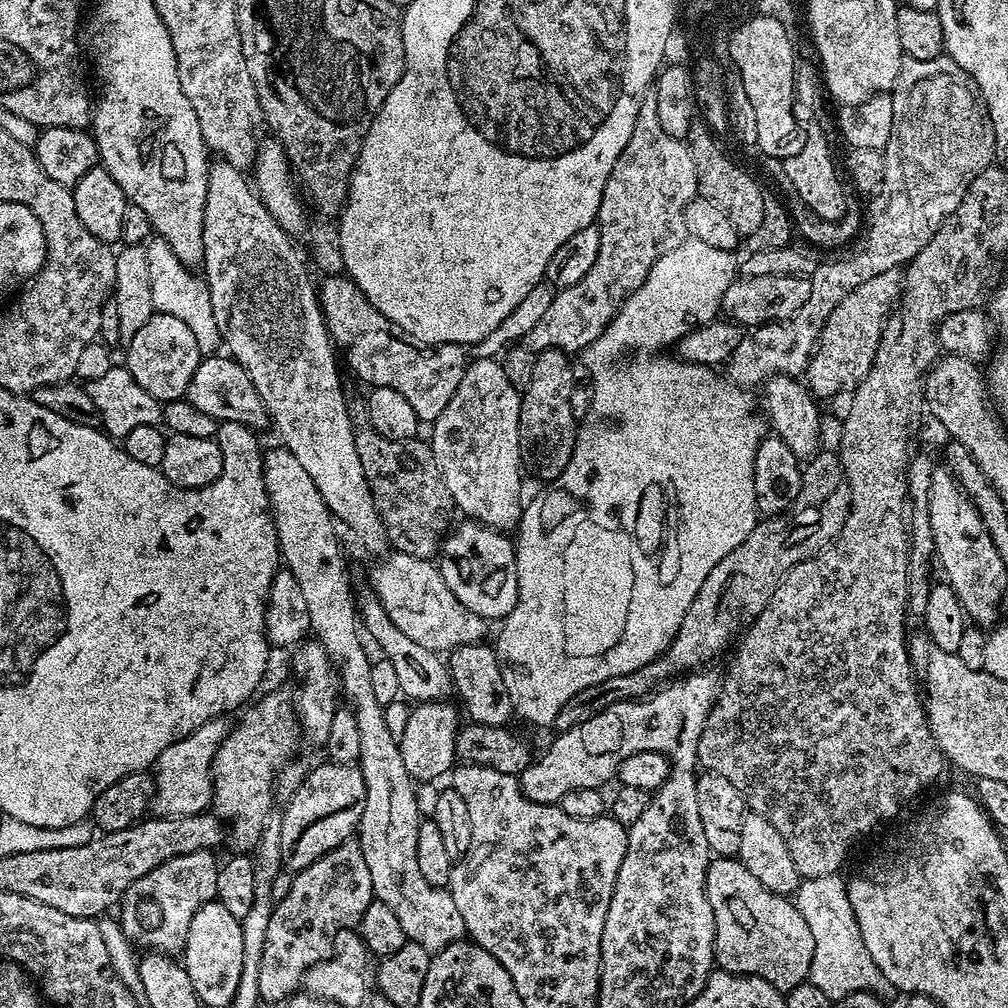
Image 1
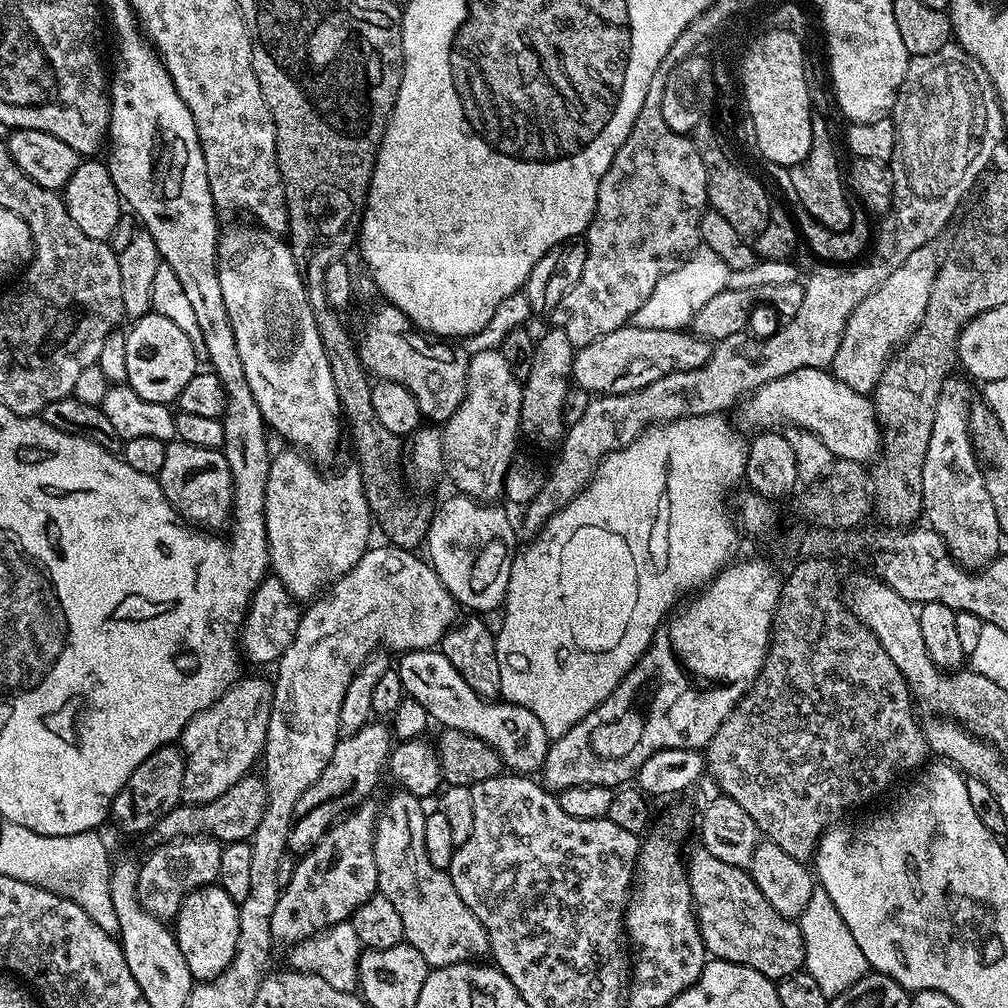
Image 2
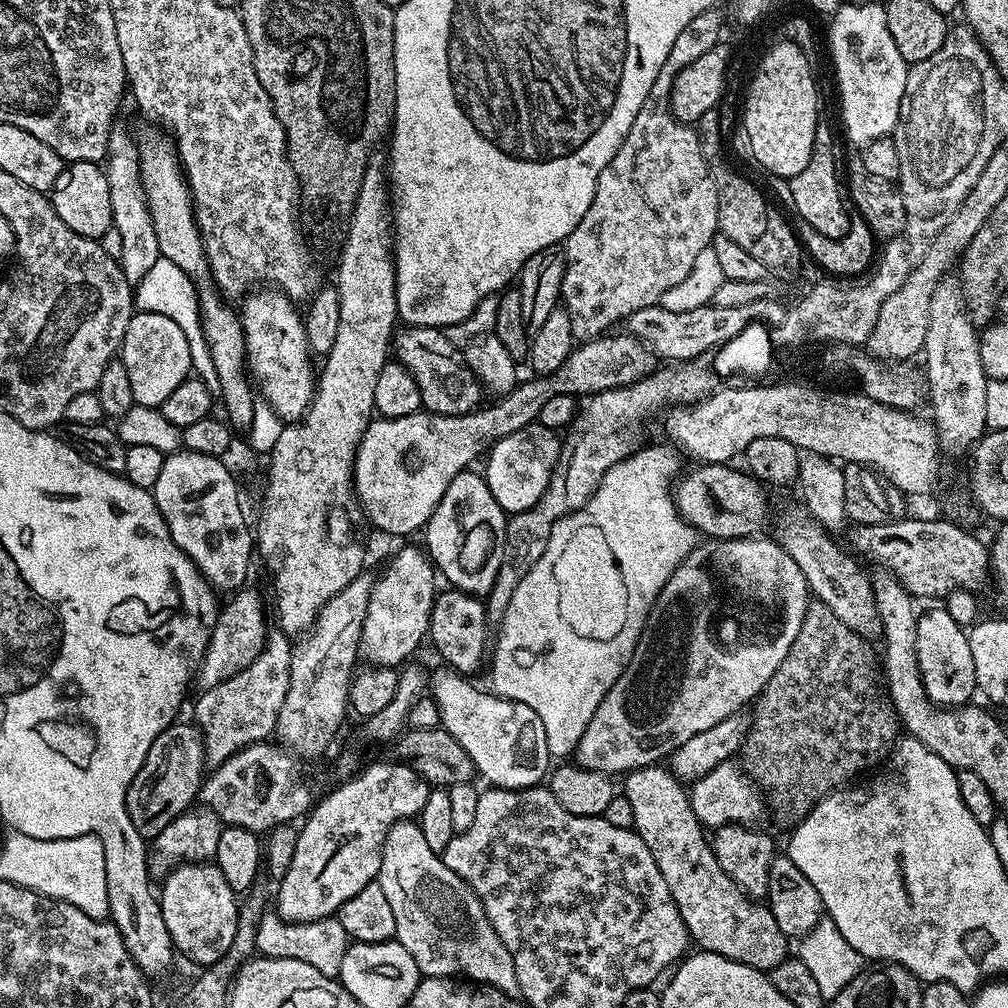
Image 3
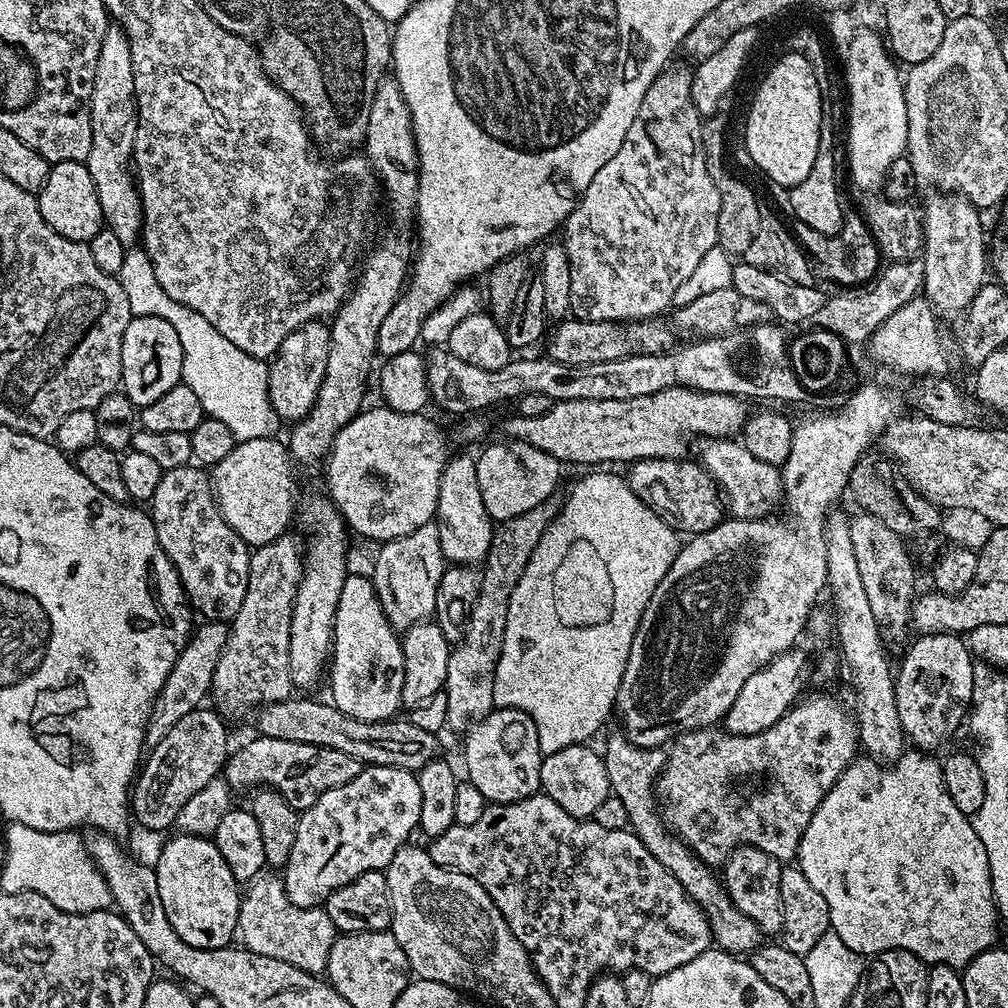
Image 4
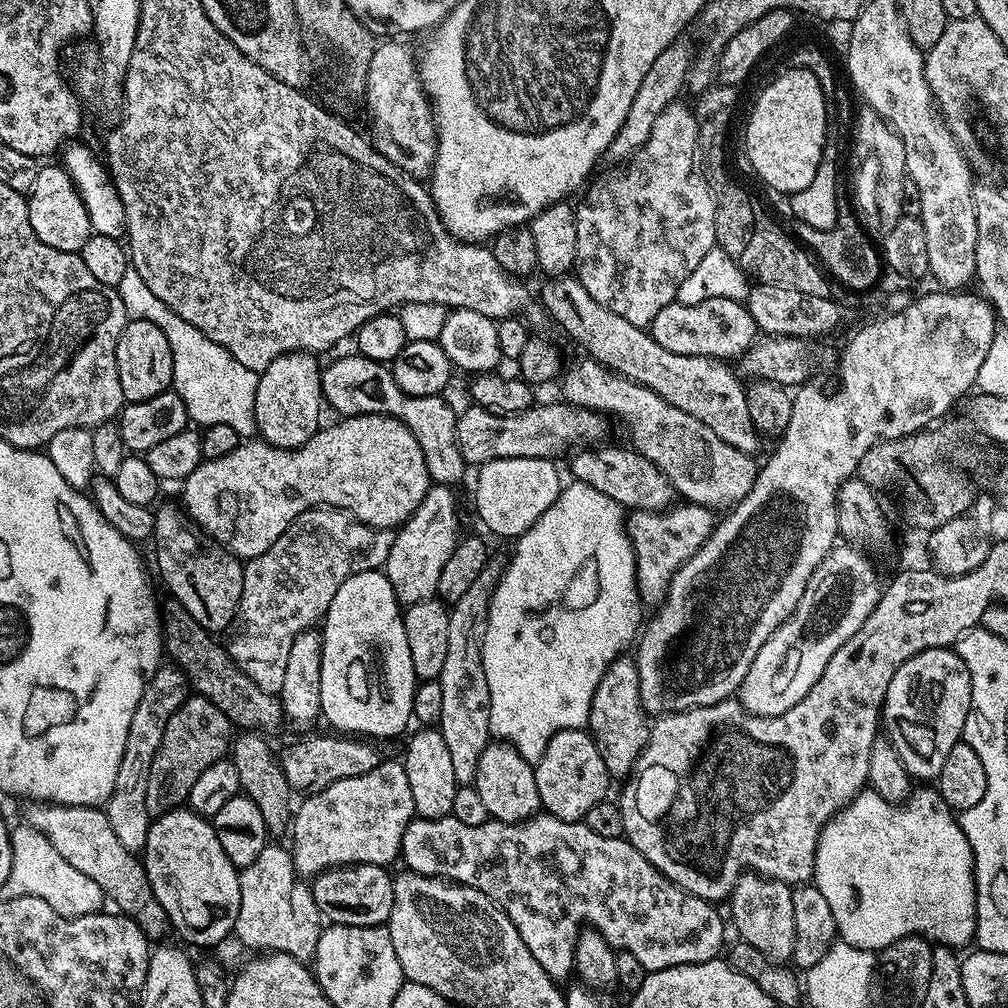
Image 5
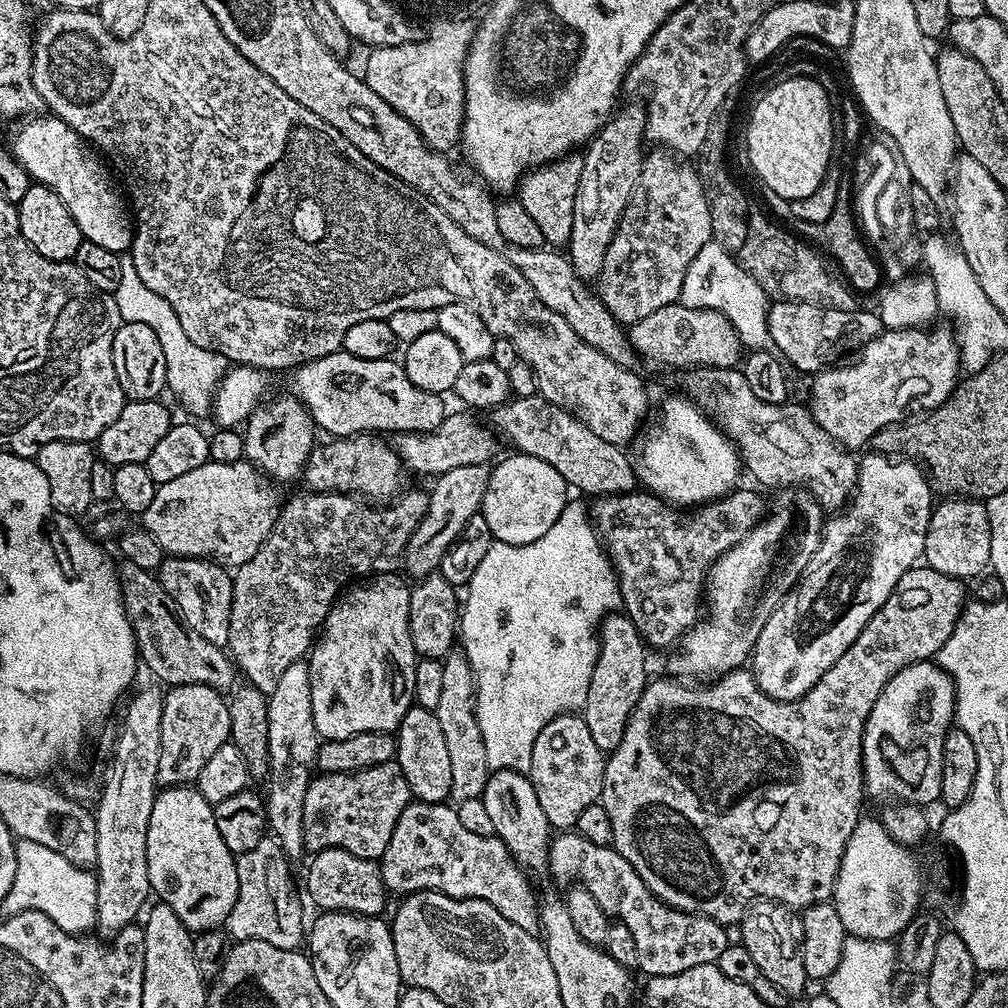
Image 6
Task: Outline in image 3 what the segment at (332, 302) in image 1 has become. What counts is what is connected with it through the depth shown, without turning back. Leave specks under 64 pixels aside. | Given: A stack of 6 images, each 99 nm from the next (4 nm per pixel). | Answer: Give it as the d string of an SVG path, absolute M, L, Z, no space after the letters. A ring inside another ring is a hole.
M405 327L394 336L394 356L418 382L422 405L438 415L466 415L481 403L482 385L464 360L461 349L439 328Z

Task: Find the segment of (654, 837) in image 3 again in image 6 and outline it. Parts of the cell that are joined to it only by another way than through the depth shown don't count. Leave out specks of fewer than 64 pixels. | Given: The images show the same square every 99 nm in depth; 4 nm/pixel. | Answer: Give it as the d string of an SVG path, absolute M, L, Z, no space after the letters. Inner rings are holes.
M613 614L600 621L594 674L590 674L590 690L586 690L586 702L582 709L586 727L590 729L590 735L600 752L611 754L618 742L622 742L626 722L638 698L642 698L645 684L649 683L648 660L644 652L644 639L627 614Z

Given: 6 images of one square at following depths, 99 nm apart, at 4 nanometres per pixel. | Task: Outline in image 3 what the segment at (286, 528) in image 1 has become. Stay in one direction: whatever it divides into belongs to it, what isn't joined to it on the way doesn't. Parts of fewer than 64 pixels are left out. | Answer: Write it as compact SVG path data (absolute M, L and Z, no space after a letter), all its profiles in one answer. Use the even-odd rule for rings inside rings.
M415 819L400 820L386 834L386 842L382 846L382 866L378 883L386 893L386 899L394 909L395 939L414 958L421 977L446 976L449 978L467 978L480 986L496 988L510 997L519 993L518 976L514 974L514 958L510 958L510 950L502 946L502 938L494 930L490 918L486 918L486 910L482 902L474 894L474 890L450 866L446 866L443 855L426 843L419 823Z

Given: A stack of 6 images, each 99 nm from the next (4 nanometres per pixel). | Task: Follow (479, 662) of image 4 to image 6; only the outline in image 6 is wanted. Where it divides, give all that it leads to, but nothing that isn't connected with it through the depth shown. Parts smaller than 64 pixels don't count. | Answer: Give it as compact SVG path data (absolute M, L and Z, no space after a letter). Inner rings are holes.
M453 650L444 657L442 670L442 699L435 714L442 725L442 735L446 737L448 757L450 757L450 797L459 802L470 798L481 798L486 790L490 775L486 746L482 742L482 730L478 730L476 717L476 679L470 662L463 651Z

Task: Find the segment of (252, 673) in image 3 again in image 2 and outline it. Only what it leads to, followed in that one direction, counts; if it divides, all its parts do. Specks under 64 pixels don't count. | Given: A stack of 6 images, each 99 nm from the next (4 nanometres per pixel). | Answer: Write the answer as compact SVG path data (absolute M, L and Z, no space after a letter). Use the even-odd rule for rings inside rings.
M248 676L236 681L218 698L218 702L211 704L206 710L202 710L184 728L184 732L178 741L179 747L184 753L184 773L182 774L182 792L180 799L185 804L205 804L214 802L234 782L249 775L252 768L257 767L261 759L264 743L266 742L266 730L270 726L270 710L272 709L272 686L271 679L263 680L260 676Z

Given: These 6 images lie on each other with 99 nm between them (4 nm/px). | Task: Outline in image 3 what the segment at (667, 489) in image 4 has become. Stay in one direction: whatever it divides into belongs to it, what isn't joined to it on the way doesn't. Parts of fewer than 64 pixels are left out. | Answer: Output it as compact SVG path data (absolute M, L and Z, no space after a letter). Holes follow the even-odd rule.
M701 463L689 476L687 474L681 475L674 488L676 508L679 510L681 518L691 524L697 533L704 535L705 532L705 537L713 540L746 540L755 537L759 533L756 531L768 520L768 500L764 497L763 490L765 491L765 489L761 483L749 475L747 471L741 470L739 472L738 469L732 467L736 466L731 463Z

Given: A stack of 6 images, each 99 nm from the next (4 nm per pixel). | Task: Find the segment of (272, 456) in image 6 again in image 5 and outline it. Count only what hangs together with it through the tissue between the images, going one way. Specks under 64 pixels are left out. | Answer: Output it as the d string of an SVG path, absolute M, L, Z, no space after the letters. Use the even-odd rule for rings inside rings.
M291 352L290 354L282 354L278 358L274 358L274 362L270 362L270 366L266 366L263 372L259 373L258 386L256 387L256 393L254 394L254 418L256 419L256 431L258 433L259 439L265 440L266 443L269 444L270 446L274 446L275 448L300 448L301 446L304 445L305 442L307 442L307 440L309 440L309 438L313 436L315 432L320 431L322 427L322 421L320 421L320 404L322 408L322 401L324 400L324 389L321 388L320 386L320 378L322 375L322 364L319 364L319 362L316 360L319 360L319 359L317 359L317 357L310 352Z

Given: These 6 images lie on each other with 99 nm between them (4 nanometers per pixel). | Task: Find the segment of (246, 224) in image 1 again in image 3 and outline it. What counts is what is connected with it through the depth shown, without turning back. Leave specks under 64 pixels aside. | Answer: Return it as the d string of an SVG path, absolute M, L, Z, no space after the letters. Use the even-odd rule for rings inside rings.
M253 290L243 297L242 303L238 316L248 351L246 364L258 385L259 395L281 420L295 422L310 406L317 377L314 368L312 372L314 357L308 350L301 309L296 309L299 307L279 290Z

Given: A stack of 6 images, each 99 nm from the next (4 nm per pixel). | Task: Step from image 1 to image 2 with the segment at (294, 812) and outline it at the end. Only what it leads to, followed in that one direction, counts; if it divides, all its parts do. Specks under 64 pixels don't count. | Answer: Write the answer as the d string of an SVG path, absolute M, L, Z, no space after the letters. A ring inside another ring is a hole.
M370 722L354 734L341 735L334 746L334 754L330 754L330 762L326 762L326 770L318 774L318 782L314 782L314 786L310 786L310 790L306 790L302 798L298 798L296 816L329 811L338 808L340 804L350 801L353 803L355 799L367 801L371 797L368 795L375 790L376 783L380 780L380 771L385 771L393 747L392 729L384 722ZM355 792L356 798L353 796Z

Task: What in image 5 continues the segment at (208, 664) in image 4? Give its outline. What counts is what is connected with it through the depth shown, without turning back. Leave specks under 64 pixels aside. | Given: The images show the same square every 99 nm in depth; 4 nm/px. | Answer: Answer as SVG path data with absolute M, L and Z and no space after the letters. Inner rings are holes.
M173 664L161 665L154 674L154 678L146 684L138 702L134 715L131 718L129 733L126 738L126 749L122 754L121 765L118 768L117 781L114 784L114 793L104 806L110 822L110 830L114 830L118 842L126 846L126 850L137 854L143 853L148 837L148 828L153 817L146 810L147 779L150 776L151 763L154 754L161 745L165 734L166 722L172 714L180 709L190 694L187 677Z

